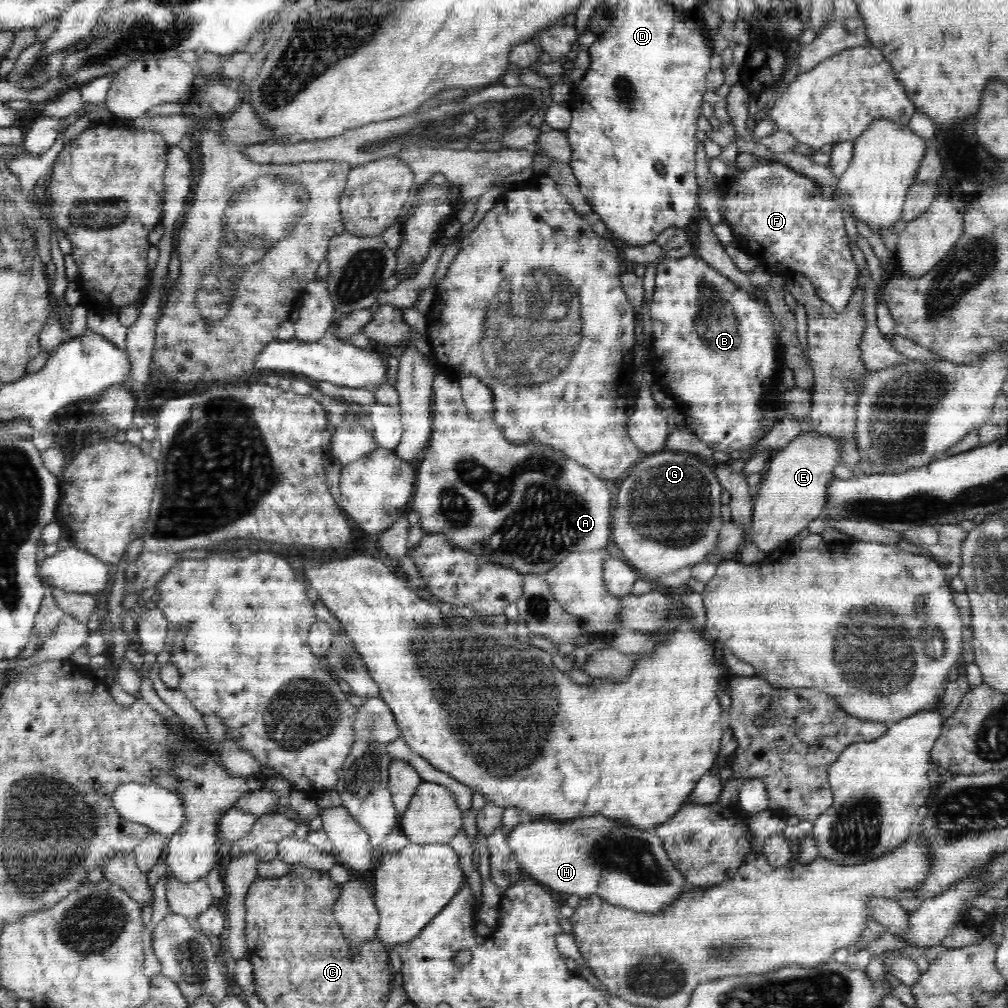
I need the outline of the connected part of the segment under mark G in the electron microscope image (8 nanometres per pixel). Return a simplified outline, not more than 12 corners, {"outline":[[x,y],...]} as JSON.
{"outline":[[692,452],[623,477],[612,542],[642,577],[701,563],[724,491]]}

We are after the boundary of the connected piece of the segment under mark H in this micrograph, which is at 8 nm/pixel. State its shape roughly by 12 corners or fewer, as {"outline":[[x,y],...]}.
{"outline":[[604,816],[505,835],[558,897],[658,913],[685,880],[654,830]]}

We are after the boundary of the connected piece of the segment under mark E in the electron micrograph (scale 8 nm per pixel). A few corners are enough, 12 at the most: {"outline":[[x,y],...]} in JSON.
{"outline":[[838,439],[770,459],[747,540],[770,553],[825,516]]}

